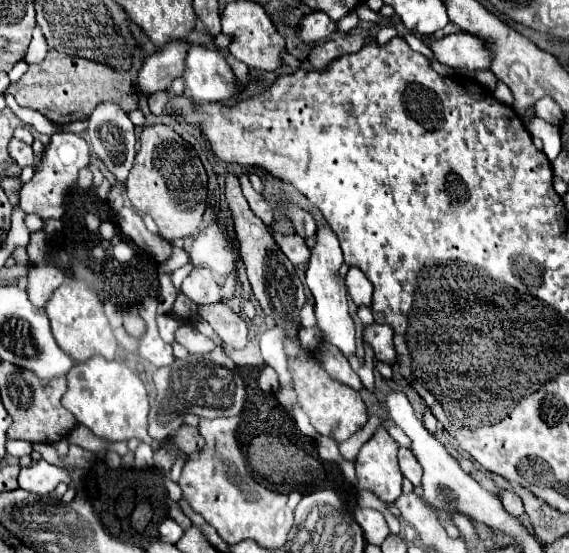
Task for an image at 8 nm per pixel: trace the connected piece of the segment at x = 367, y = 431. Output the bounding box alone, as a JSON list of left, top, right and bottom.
[339,416,383,460]

